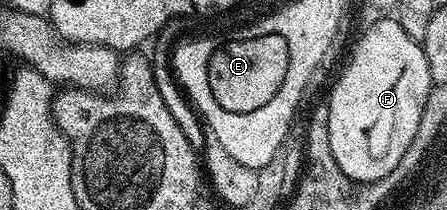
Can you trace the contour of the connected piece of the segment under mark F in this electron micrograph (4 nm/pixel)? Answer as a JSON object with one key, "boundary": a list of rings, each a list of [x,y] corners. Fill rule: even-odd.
{"boundary":[[[398,19],[379,20],[364,30],[363,37],[351,52],[347,69],[340,74],[331,98],[326,101],[329,108],[329,150],[333,150],[339,169],[356,185],[371,184],[385,178],[401,162],[401,158],[405,158],[405,150],[409,150],[421,126],[421,114],[431,87],[429,62],[423,53],[422,43],[409,38]]]}

